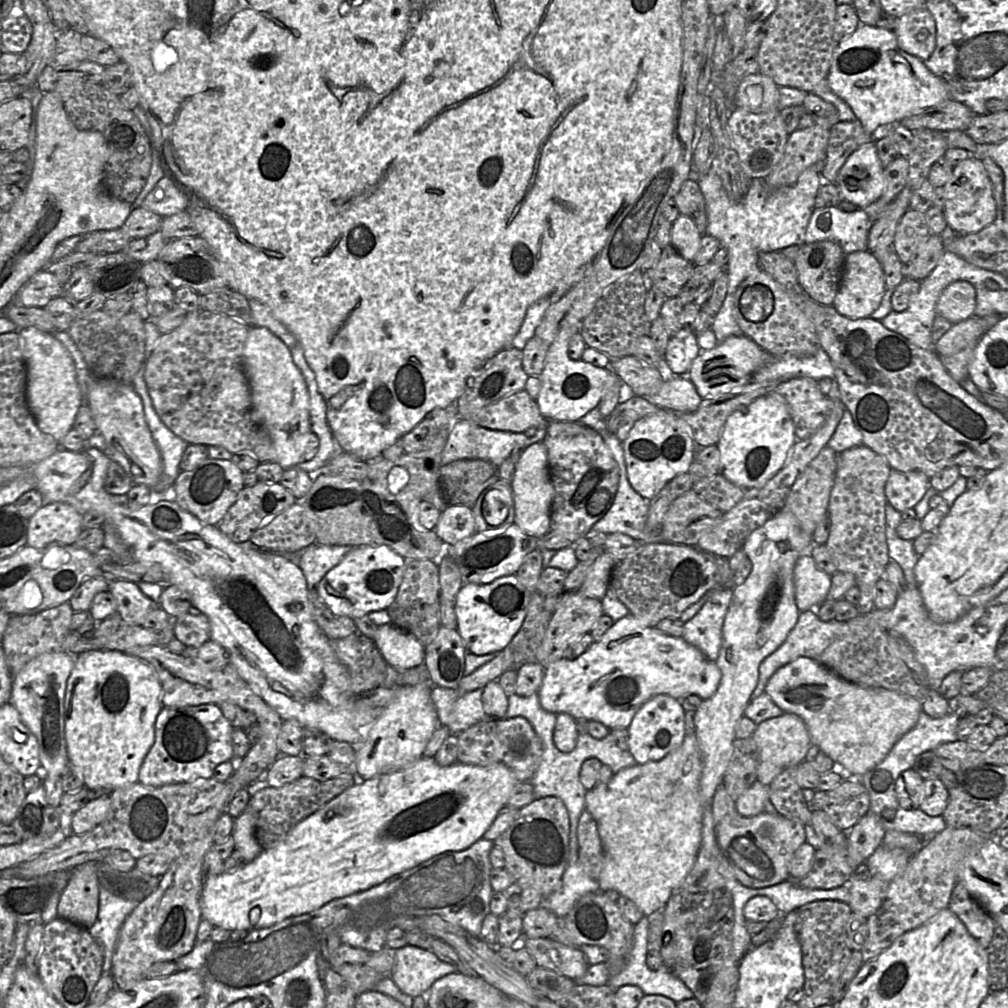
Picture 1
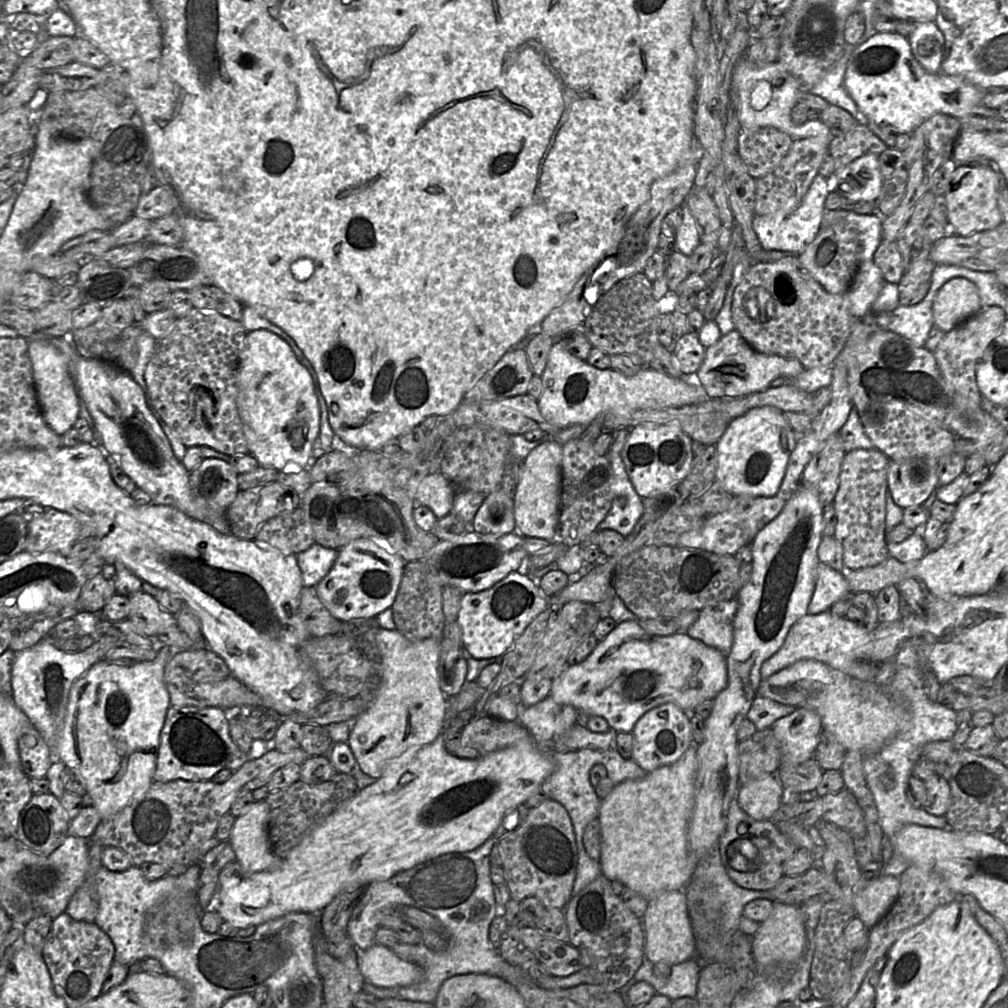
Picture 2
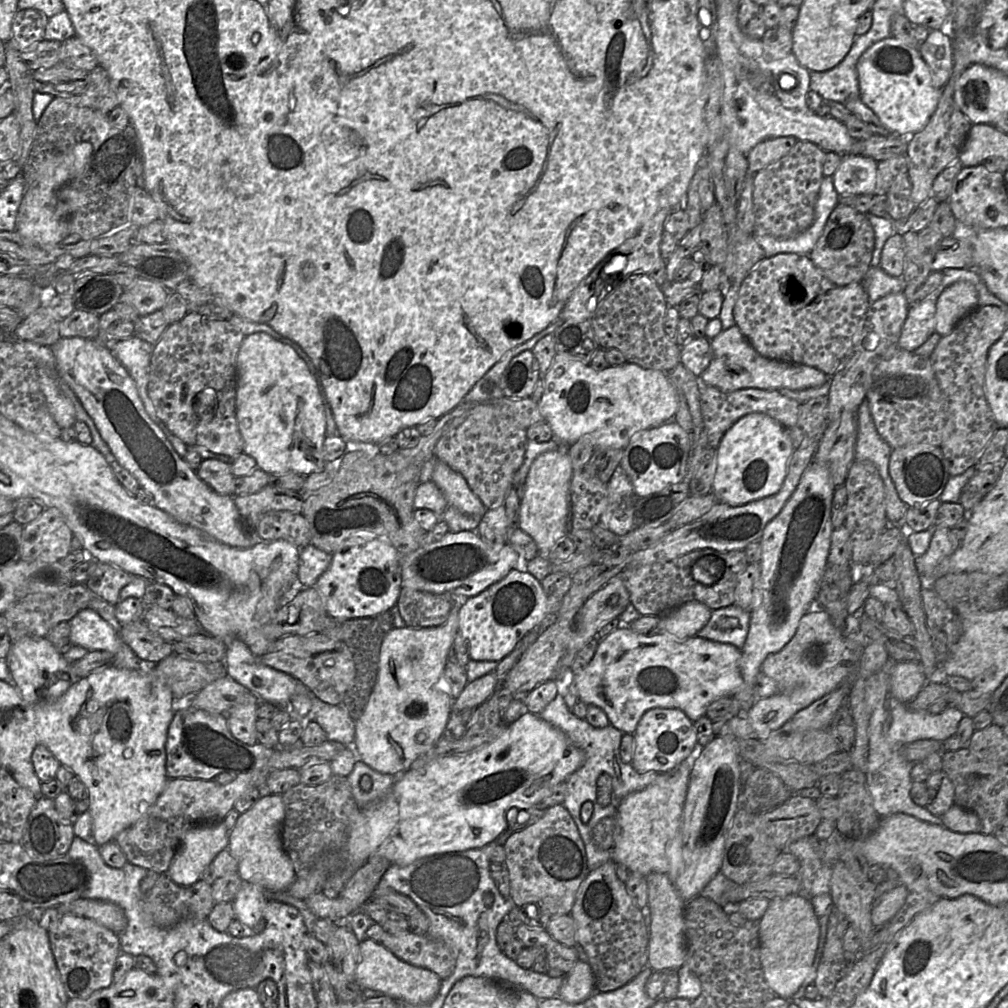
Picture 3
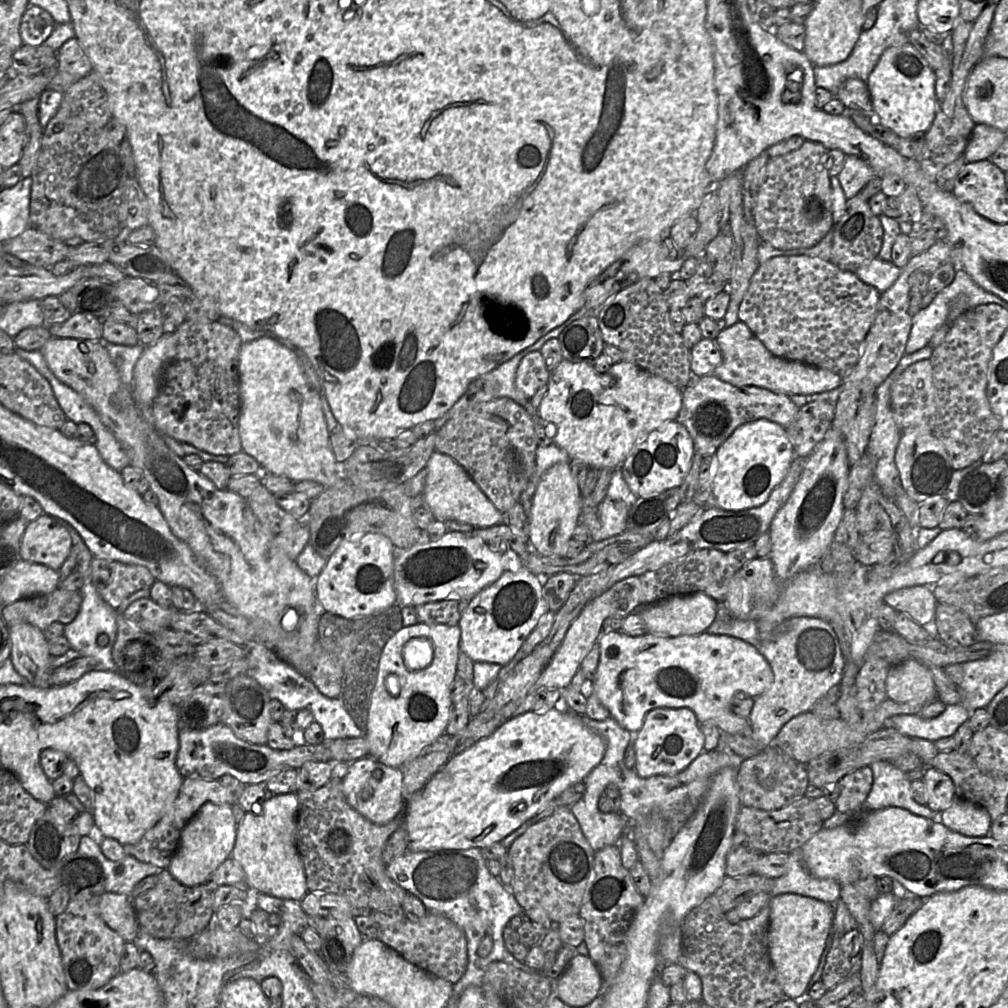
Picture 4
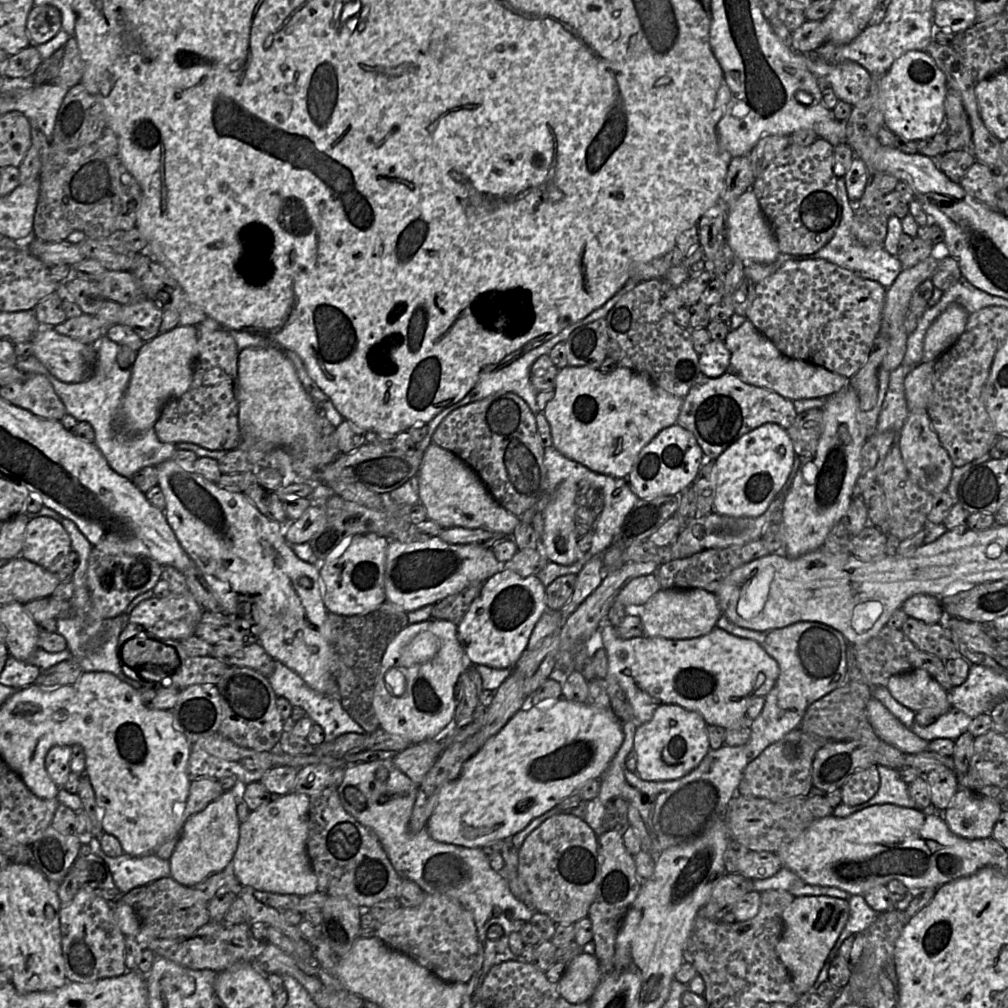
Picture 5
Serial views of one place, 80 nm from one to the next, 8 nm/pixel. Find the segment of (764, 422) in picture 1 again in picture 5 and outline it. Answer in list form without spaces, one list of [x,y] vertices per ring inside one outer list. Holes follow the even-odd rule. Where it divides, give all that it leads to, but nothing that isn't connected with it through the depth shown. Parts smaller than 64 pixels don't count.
[[[765,423],[744,434],[715,460],[714,512],[734,517],[758,517],[784,491],[796,453],[786,429]]]

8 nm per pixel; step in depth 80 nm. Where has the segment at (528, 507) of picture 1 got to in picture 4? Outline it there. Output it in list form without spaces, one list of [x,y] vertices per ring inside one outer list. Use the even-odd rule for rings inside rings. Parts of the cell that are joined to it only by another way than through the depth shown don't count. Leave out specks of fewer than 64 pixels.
[[[559,462],[547,469],[536,484],[530,516],[529,544],[543,556],[564,557],[574,529],[580,523],[582,496],[569,462]]]

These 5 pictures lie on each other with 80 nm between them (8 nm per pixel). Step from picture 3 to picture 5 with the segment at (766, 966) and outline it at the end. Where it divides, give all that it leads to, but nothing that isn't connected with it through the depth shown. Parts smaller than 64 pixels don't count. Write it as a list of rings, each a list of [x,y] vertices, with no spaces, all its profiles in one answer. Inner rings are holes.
[[[799,896],[783,911],[784,928],[776,952],[790,973],[794,988],[801,996],[812,990],[826,958],[849,918],[849,903],[830,896]]]

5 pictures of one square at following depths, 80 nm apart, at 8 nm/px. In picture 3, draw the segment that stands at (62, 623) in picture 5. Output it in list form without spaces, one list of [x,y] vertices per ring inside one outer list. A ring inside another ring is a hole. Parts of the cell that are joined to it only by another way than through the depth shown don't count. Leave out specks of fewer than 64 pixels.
[[[85,608],[70,620],[69,639],[88,651],[115,653],[121,650],[122,638],[96,611]]]

